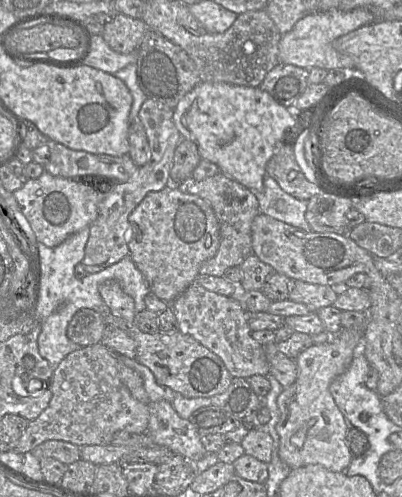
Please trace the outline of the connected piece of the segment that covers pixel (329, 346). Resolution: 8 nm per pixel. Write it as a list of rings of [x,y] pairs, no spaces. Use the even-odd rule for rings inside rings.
[[[342,329],[324,344],[313,344],[296,359],[296,381],[277,397],[280,419],[276,424],[279,435],[279,457],[290,468],[319,464],[332,472],[346,470],[354,457],[347,444],[349,423],[336,405],[329,386],[343,374],[363,342],[363,331]]]

